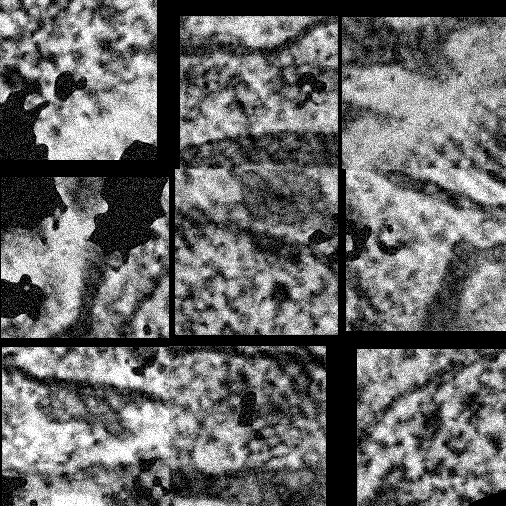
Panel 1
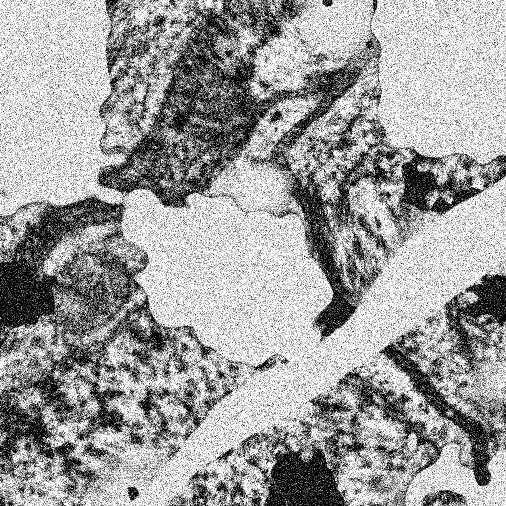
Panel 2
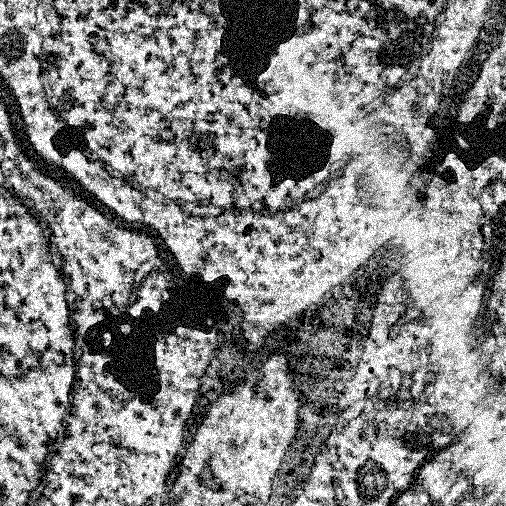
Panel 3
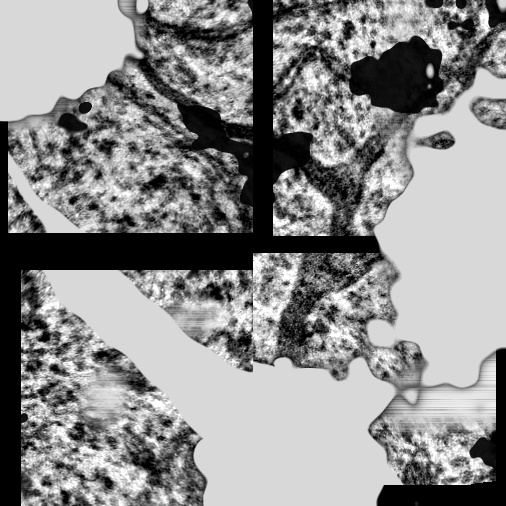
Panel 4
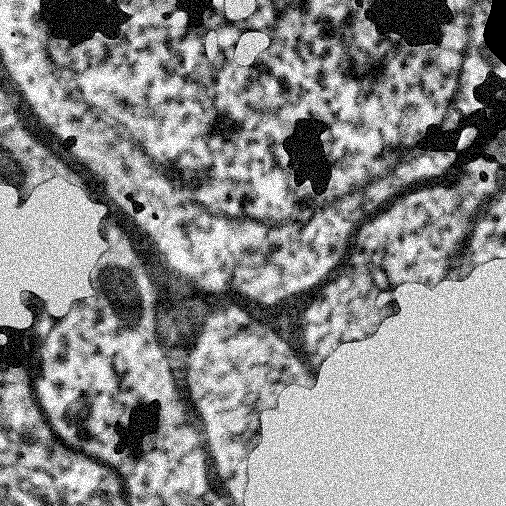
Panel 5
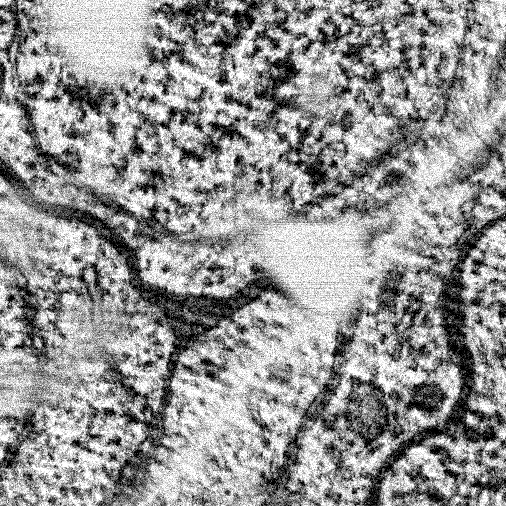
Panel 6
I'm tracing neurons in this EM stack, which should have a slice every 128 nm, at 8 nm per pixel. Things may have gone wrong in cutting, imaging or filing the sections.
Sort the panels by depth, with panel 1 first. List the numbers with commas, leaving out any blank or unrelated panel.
1, 2, 3, 4, 5, 6

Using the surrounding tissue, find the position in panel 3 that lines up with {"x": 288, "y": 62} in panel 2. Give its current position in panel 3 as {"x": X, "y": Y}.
{"x": 245, "y": 456}

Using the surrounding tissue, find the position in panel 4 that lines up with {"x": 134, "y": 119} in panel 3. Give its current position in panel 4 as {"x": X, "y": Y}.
{"x": 97, "y": 144}

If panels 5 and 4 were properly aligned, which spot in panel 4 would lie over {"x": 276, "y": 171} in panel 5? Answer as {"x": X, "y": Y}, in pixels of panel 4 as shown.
{"x": 207, "y": 216}

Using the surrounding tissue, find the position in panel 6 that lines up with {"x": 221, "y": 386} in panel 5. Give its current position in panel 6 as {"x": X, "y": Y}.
{"x": 287, "y": 373}

